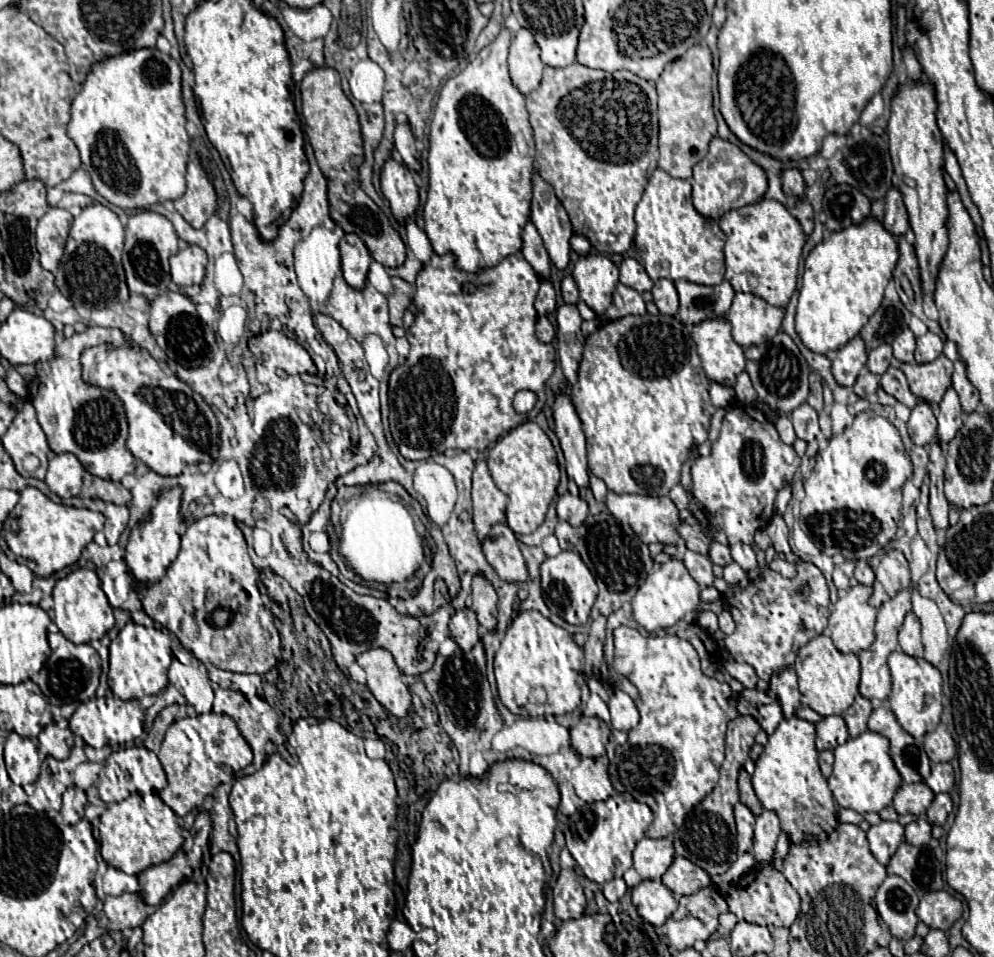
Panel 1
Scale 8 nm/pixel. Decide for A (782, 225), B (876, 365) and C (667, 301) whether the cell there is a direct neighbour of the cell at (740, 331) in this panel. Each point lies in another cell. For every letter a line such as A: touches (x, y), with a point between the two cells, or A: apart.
A: touches (761, 298)
B: apart
C: apart

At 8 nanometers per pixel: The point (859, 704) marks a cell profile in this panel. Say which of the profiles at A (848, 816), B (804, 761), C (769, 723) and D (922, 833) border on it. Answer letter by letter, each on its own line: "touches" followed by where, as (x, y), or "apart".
A: apart
B: apart
C: apart
D: apart

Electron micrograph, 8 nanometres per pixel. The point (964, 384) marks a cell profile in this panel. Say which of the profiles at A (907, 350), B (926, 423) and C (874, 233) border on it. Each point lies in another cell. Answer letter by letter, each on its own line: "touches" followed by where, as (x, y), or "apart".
A: apart
B: apart
C: apart

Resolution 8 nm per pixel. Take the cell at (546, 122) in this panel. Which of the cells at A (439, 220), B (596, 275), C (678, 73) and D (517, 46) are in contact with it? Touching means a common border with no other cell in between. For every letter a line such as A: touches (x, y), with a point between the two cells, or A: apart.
A: touches (531, 128)
B: touches (601, 253)
C: touches (658, 124)
D: touches (539, 83)

